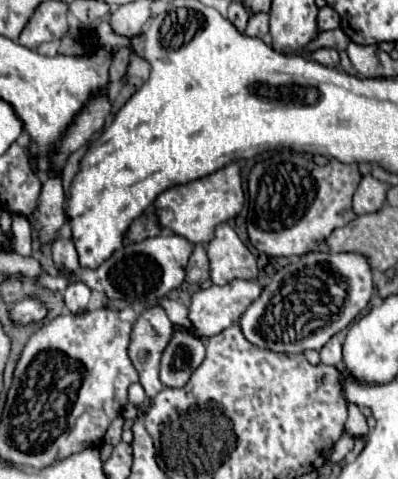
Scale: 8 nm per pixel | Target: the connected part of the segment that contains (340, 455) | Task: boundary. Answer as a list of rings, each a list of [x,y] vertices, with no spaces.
[[[344,433],[344,435],[336,441],[336,445],[334,445],[332,455],[330,455],[330,461],[332,461],[332,463],[340,463],[340,461],[346,457],[346,453],[352,451],[352,447],[354,447],[354,437],[348,435],[348,433]]]

